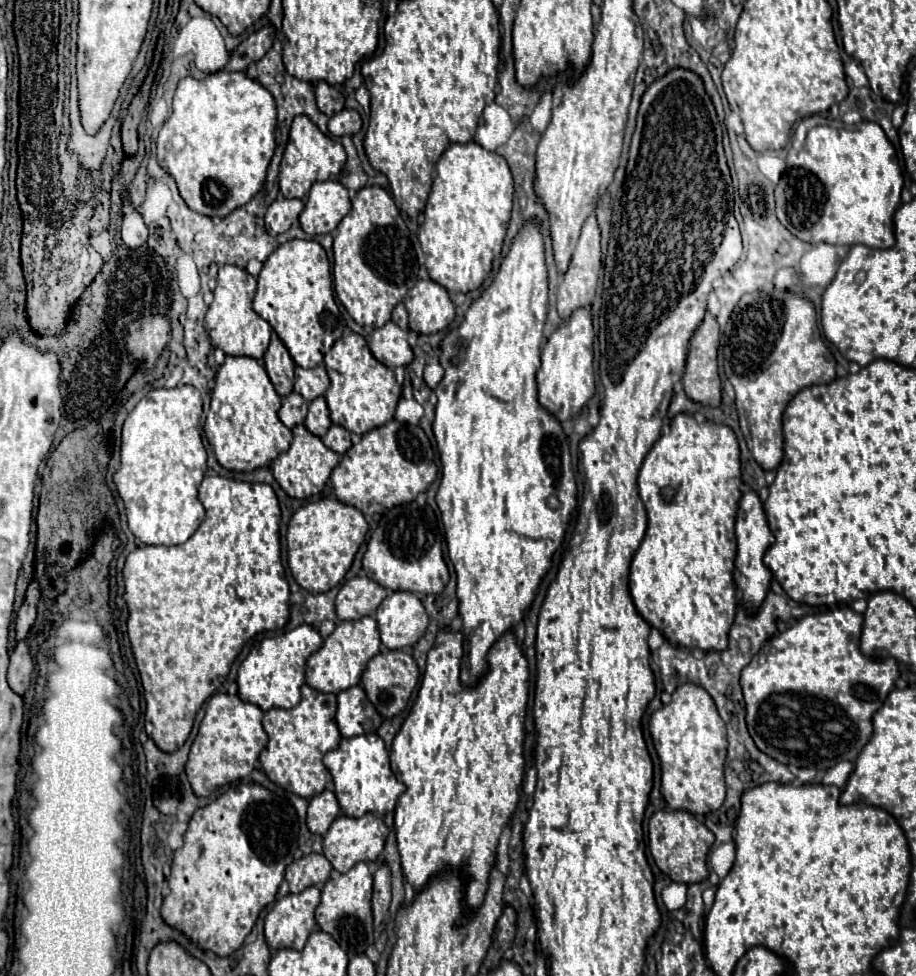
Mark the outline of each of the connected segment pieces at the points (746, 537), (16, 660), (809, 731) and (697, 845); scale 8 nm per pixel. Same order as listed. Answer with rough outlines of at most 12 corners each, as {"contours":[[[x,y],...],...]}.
{"contours":[[[756,492],[740,498],[734,580],[752,610],[766,598],[774,542]],[[30,638],[16,644],[10,656],[8,684],[24,694],[34,664]],[[850,606],[808,614],[742,670],[782,764],[856,760],[898,680]],[[656,812],[650,852],[672,882],[708,880],[714,834],[692,814]]]}

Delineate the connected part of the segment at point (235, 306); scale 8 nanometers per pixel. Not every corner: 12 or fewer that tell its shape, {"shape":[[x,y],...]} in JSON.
{"shape":[[218,272],[206,330],[226,356],[260,360],[272,328],[252,310],[256,278]]}

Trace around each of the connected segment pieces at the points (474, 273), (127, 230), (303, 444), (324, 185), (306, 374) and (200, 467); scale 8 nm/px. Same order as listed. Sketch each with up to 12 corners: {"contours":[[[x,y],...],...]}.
{"contours":[[[450,144],[418,240],[448,292],[484,284],[510,222],[502,156]],[[124,198],[122,242],[136,250],[146,244],[148,228]],[[302,424],[272,462],[290,498],[322,492],[338,454]],[[316,182],[300,214],[306,234],[332,234],[348,190]],[[324,364],[296,368],[294,392],[306,402],[322,396],[330,378]],[[150,390],[114,484],[144,544],[202,524],[202,396]]]}

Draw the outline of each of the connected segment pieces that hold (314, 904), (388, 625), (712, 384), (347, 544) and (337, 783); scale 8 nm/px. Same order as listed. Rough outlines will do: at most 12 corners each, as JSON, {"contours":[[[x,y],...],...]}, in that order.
{"contours":[[[320,890],[280,898],[264,920],[270,950],[302,950]],[[412,592],[376,610],[388,650],[414,646],[430,618]],[[710,312],[690,338],[686,396],[718,408],[718,322]],[[336,498],[288,524],[288,566],[310,594],[350,570],[368,524]],[[378,734],[324,756],[344,816],[384,816],[406,786]]]}

